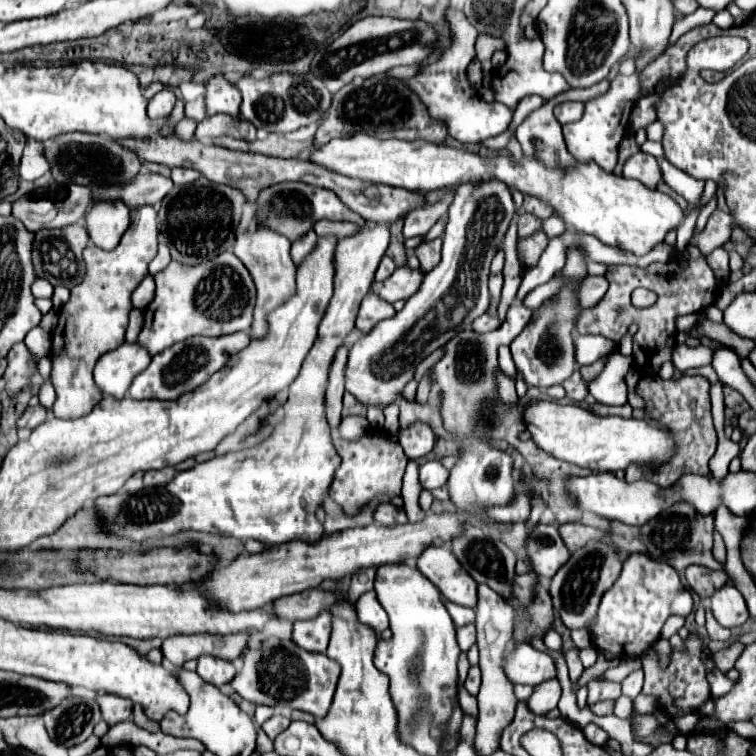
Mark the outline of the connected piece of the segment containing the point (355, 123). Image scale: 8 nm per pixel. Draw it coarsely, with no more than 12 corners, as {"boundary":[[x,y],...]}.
{"boundary":[[403,80],[333,94],[313,148],[359,132],[445,142],[447,124]]}

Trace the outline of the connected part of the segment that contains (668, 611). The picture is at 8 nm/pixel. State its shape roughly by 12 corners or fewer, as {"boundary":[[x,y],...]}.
{"boundary":[[623,562],[587,628],[613,658],[643,656],[693,598],[669,564]]}

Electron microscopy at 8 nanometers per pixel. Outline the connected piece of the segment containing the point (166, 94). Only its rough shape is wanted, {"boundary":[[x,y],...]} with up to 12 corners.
{"boundary":[[165,88],[149,100],[151,120],[167,118],[175,96]]}

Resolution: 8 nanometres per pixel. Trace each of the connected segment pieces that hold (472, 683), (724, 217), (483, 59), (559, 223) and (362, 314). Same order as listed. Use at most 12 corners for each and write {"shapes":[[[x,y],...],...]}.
{"shapes":[[[469,668],[465,688],[471,696],[477,696],[481,674],[479,668]],[[723,210],[709,216],[689,244],[707,256],[727,242],[733,226]],[[479,34],[475,50],[483,74],[491,74],[491,56],[507,50],[501,38]],[[553,214],[543,220],[549,238],[563,234],[565,222]],[[373,290],[363,298],[355,326],[367,334],[395,314]]]}

